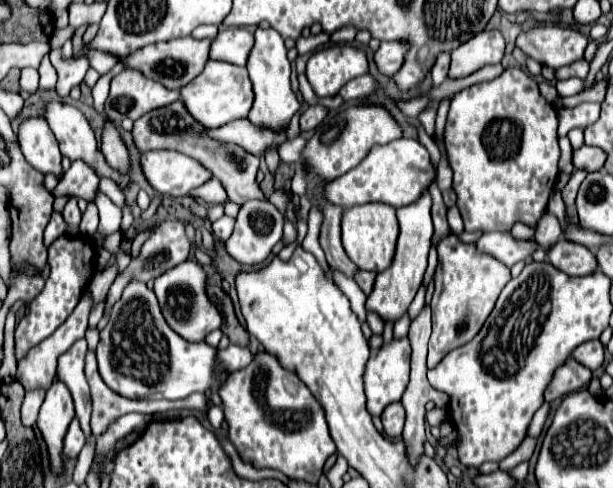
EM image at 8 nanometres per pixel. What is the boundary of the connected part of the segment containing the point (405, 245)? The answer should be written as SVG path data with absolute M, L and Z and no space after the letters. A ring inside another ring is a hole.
M424 193L424 197L420 197L420 201L400 207L398 209L398 223L400 223L400 237L398 237L398 245L396 245L396 257L390 265L388 271L378 273L376 275L376 283L372 293L366 299L366 311L374 311L380 315L380 319L384 323L396 323L410 307L412 299L416 297L420 285L422 285L422 277L428 265L428 251L430 251L430 239L432 239L432 219L430 219L430 193Z

